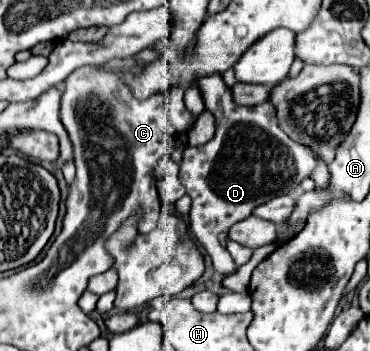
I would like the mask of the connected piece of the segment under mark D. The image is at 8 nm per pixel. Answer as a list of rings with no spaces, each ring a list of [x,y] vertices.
[[[210,74],[194,82],[200,90],[206,110],[216,118],[216,134],[202,146],[188,146],[180,162],[180,182],[186,194],[192,198],[190,230],[196,240],[208,250],[214,262],[214,270],[220,274],[232,274],[236,270],[232,256],[220,246],[218,234],[230,230],[232,224],[248,218],[250,212],[280,196],[292,192],[304,178],[316,168],[316,156],[310,148],[294,142],[286,132],[278,128],[276,112],[270,104],[240,106],[232,102],[232,92],[224,84],[222,74]]]

